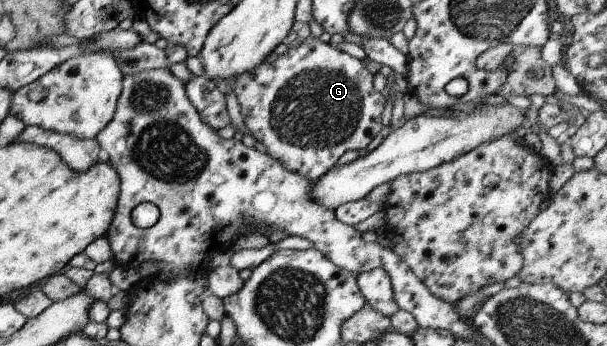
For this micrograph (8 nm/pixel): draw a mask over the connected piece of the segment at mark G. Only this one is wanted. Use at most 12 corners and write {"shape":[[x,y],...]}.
{"shape":[[310,35],[234,79],[246,128],[316,181],[383,127],[370,70]]}

